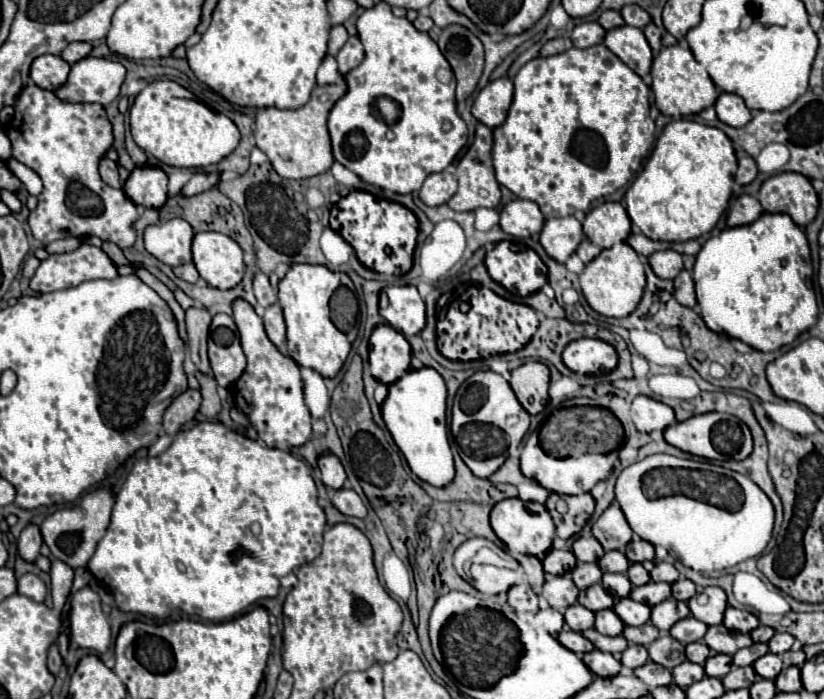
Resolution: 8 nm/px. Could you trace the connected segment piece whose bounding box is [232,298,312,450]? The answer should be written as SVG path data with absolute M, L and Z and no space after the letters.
M236 298L232 304L232 310L234 310L232 318L238 326L240 342L248 358L248 366L244 374L232 386L236 408L250 418L250 422L258 430L258 436L268 446L284 450L284 448L306 444L312 436L312 418L304 404L302 378L300 378L298 364L292 358L280 354L278 348L268 340L262 318L254 312L254 308L246 300Z

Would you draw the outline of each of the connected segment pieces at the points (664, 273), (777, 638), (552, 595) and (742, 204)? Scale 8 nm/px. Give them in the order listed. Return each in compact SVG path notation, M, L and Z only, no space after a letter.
M674 250L654 252L650 256L650 266L658 278L676 278L682 270L682 256Z
M776 632L770 640L768 640L768 648L772 654L784 654L786 650L790 650L790 646L794 644L794 636L786 634L786 632Z
M570 574L562 576L550 576L542 586L542 596L548 600L548 604L560 612L564 612L568 606L572 606L578 598L578 588L574 586Z
M742 194L730 208L728 212L728 226L744 226L754 222L762 214L762 204L758 202L756 196Z

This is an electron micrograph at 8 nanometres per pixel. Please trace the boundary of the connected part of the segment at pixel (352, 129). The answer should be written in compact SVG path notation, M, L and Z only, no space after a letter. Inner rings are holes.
M378 2L374 8L364 10L356 26L366 50L366 58L358 68L354 68L346 76L348 92L334 104L328 116L332 154L342 166L346 166L358 178L362 178L372 186L380 186L398 194L416 192L420 190L428 174L442 172L450 162L454 161L468 138L468 128L456 112L456 100L454 100L456 80L452 68L438 50L438 44L426 32L418 32L406 18L396 18L386 2ZM384 98L390 98L396 106L396 120L390 124L378 110L380 100ZM388 130L394 132L394 140L386 138Z

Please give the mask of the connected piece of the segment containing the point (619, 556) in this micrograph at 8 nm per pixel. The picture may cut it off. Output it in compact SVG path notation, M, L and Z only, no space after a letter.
M614 550L614 552L606 552L600 558L598 566L600 566L602 572L626 572L628 566L630 566L630 562L628 562L628 558L622 552Z

